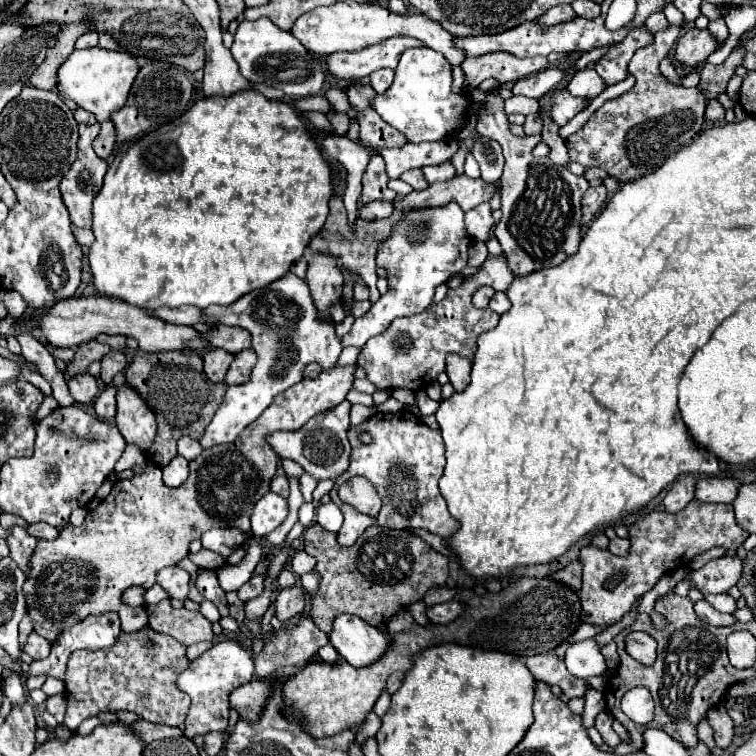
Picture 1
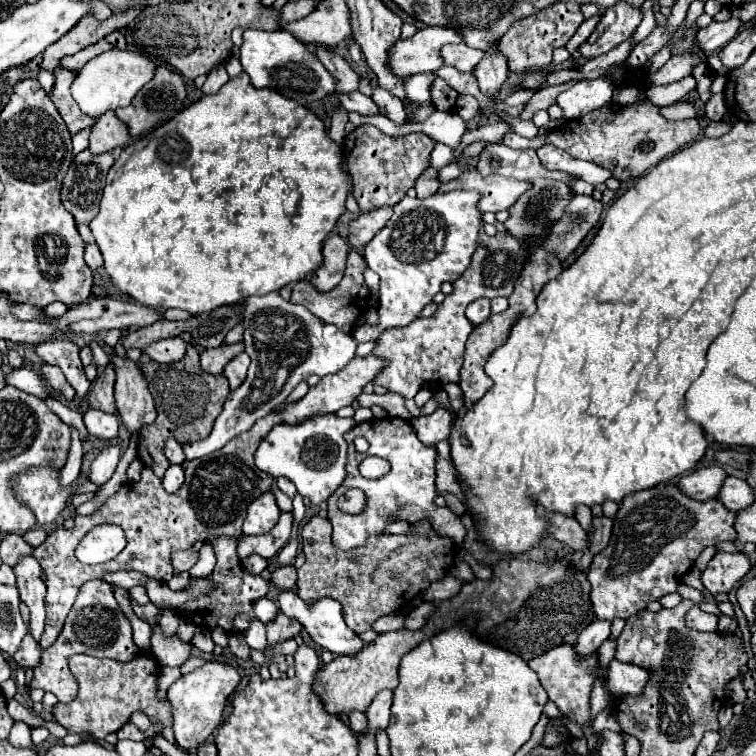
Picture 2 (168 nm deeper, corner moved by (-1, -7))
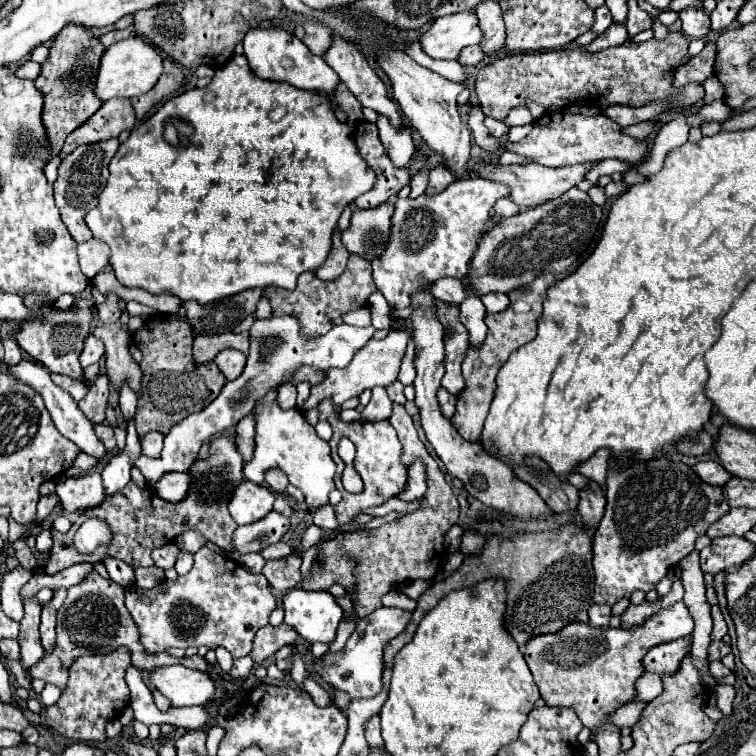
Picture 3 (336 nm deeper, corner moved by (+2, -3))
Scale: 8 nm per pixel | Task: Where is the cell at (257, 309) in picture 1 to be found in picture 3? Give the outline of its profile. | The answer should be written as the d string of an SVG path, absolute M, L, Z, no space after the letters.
M291 314L271 316L271 318L255 318L255 322L249 330L251 346L249 346L247 364L245 364L243 374L239 378L235 378L233 382L227 382L223 386L221 394L203 412L191 414L171 428L171 432L165 436L165 448L163 448L159 460L151 460L145 454L141 454L141 458L135 462L135 466L141 470L141 474L145 476L145 480L149 484L155 484L159 480L159 476L165 472L185 472L197 458L205 440L209 440L211 436L215 436L223 430L235 428L241 418L245 418L247 414L253 412L257 402L263 400L269 394L269 390L275 390L281 384L295 378L295 372L301 366L313 366L315 370L321 370L321 372L335 368L335 366L343 368L351 362L355 352L361 350L371 340L373 332L375 332L373 326L357 328L357 326L341 324L341 326L333 326L323 336L307 338L307 336L301 336L299 320Z

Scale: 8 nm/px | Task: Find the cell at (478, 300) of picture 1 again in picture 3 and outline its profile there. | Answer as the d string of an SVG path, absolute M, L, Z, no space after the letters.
M467 296L461 302L461 316L459 318L467 326L469 342L473 346L479 346L485 340L485 332L487 332L485 314L487 314L485 306L483 306L483 302L477 296Z

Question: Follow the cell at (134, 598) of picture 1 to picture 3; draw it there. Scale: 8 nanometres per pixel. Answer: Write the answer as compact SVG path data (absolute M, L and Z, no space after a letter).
M151 566L151 568L137 568L135 570L135 578L137 578L137 586L139 588L153 588L157 586L159 582L165 580L165 570L163 568L157 568L157 566Z

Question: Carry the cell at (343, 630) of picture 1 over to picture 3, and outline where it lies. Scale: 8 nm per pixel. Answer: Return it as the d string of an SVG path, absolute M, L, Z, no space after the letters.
M295 588L285 594L283 608L285 622L311 644L331 644L335 640L343 610L331 592L307 592L303 588Z

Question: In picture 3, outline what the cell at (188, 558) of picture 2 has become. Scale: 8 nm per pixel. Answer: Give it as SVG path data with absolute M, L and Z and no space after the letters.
M169 542L169 544L165 544L163 548L157 548L157 550L153 552L155 566L165 568L165 570L169 570L169 568L173 568L173 566L175 566L177 556L179 556L179 548L177 548L173 542Z

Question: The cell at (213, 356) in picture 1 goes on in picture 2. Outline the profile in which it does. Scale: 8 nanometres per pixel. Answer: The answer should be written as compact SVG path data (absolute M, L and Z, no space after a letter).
M238 342L238 344L222 344L222 346L212 348L212 350L202 350L200 352L202 370L211 374L222 374L224 366L240 352L244 352L242 342Z

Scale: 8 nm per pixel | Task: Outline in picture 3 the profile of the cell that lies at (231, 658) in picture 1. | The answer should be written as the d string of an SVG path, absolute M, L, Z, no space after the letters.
M181 664L153 670L151 686L171 702L171 708L205 706L217 690L209 672L191 670Z

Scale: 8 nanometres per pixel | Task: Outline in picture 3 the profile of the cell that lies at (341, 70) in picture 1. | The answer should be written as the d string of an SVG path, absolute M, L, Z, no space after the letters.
M473 12L449 14L437 18L421 36L421 48L427 56L437 60L457 60L461 48L479 44L483 38L477 16Z

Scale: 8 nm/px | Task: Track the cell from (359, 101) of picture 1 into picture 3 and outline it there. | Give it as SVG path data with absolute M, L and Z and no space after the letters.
M303 22L297 24L295 36L303 40L303 44L317 56L325 56L327 48L331 46L331 28L321 26L317 22Z

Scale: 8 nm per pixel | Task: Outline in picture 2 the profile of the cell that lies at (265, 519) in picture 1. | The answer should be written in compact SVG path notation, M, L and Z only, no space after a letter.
M266 492L266 494L258 496L254 500L254 504L250 504L242 530L244 530L244 534L250 534L250 536L256 536L262 532L266 534L278 522L278 516L280 516L280 510L276 506L274 494Z

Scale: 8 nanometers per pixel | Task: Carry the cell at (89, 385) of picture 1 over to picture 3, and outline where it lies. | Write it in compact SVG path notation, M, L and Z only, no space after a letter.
M77 300L75 310L51 310L51 320L47 320L47 324L39 324L39 320L23 324L21 330L17 332L17 342L31 358L41 362L47 370L83 382L85 374L79 364L79 354L83 350L83 340L87 338L89 330L91 330L91 302Z

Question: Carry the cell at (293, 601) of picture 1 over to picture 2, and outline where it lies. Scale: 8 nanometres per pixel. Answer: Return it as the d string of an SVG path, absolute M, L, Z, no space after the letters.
M278 612L276 620L268 622L266 624L266 634L268 634L268 644L276 646L284 640L290 640L290 638L296 638L296 634L302 630L302 626L294 620L288 620L282 612Z

